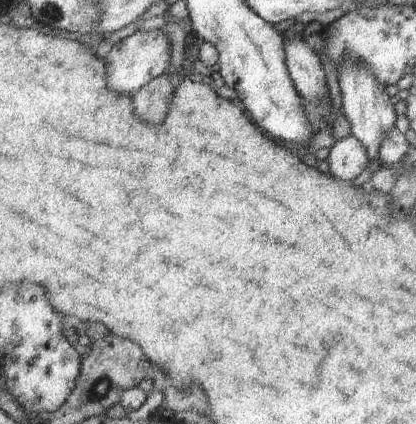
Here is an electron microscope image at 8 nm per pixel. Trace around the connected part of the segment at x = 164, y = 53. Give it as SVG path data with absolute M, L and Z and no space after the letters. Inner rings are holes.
M162 28L152 31L139 30L113 45L103 59L108 66L110 87L118 93L127 93L134 97L154 78L171 71L172 44Z

